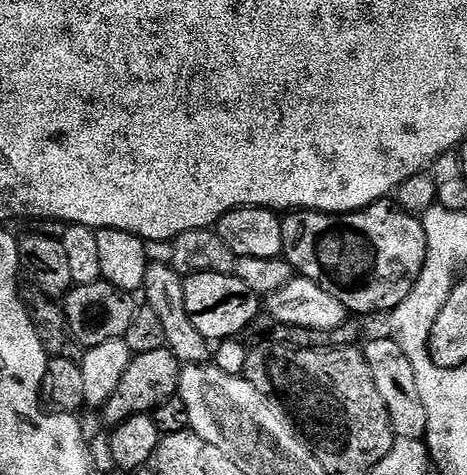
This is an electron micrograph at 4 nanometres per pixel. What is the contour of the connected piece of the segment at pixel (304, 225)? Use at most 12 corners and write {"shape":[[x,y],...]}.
{"shape":[[289,212],[282,256],[352,315],[416,286],[423,220]]}

